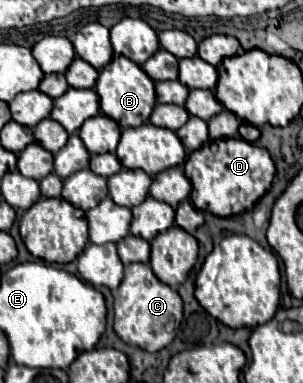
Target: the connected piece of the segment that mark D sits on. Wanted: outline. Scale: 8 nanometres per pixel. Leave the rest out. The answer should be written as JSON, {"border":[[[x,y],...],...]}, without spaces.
{"border":[[[241,138],[209,140],[197,152],[191,152],[185,162],[185,176],[193,190],[191,200],[197,208],[209,210],[215,216],[235,216],[255,206],[255,202],[269,190],[275,174],[275,164],[265,148],[249,144]]]}

